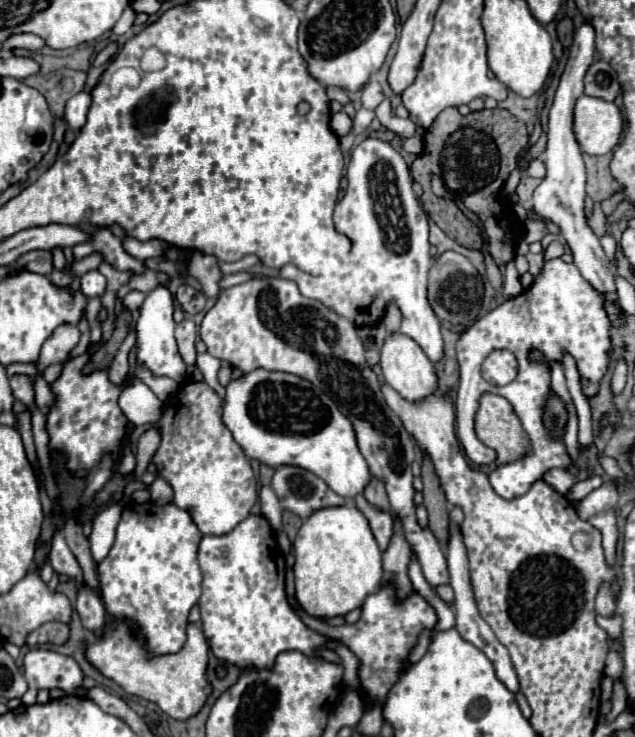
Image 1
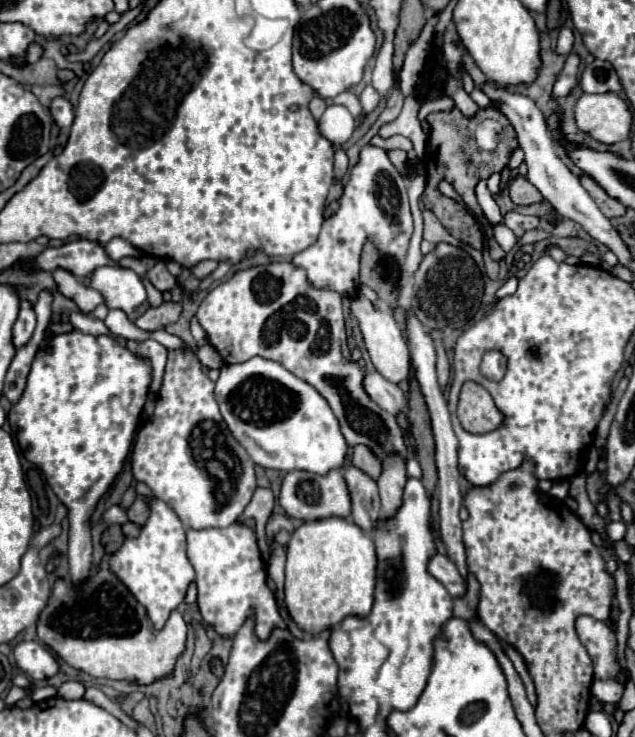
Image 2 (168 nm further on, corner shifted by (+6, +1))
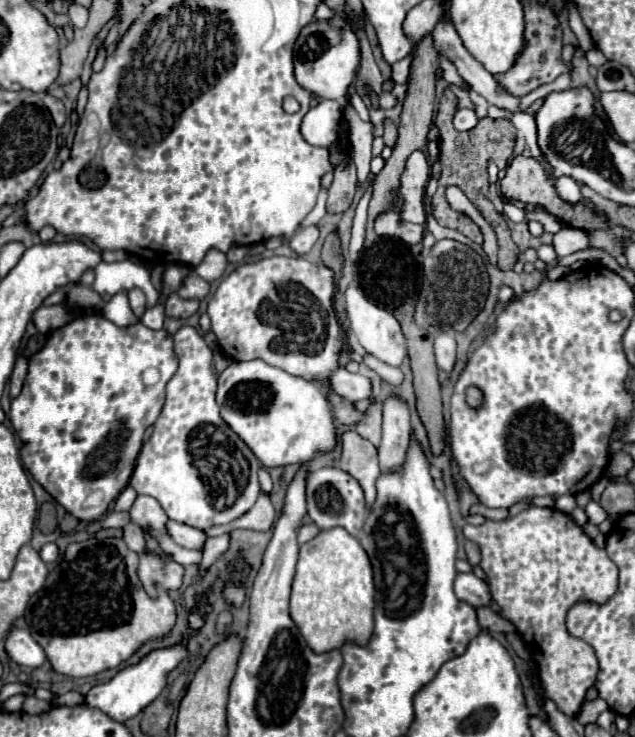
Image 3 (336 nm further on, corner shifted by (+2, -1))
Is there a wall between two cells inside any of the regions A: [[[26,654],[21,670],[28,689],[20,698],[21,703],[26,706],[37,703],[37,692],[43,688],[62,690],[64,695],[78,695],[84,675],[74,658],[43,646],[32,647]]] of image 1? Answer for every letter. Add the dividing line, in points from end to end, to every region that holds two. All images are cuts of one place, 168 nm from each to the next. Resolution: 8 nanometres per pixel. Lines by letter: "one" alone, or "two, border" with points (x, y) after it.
A: one

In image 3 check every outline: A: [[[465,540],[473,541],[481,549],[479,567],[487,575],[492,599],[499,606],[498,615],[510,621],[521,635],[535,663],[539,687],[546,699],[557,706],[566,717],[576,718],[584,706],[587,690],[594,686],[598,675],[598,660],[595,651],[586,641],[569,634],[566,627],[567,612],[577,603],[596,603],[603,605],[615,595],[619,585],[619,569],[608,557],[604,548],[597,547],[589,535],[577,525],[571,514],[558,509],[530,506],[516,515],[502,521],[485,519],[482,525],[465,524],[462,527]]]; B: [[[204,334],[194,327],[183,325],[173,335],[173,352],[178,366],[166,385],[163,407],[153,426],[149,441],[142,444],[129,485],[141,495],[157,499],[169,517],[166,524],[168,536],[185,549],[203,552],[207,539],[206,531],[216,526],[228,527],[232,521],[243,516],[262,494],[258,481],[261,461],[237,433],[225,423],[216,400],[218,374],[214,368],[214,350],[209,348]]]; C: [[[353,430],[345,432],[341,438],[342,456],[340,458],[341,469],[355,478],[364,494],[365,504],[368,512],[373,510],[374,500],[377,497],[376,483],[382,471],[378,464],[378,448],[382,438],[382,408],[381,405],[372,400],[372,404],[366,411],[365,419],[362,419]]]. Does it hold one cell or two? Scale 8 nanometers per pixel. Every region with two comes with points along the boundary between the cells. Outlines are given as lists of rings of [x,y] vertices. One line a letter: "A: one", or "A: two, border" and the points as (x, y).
A: one
B: two, border (169, 520), (176, 520), (205, 531)
C: two, border (353, 430), (369, 440), (377, 448)

